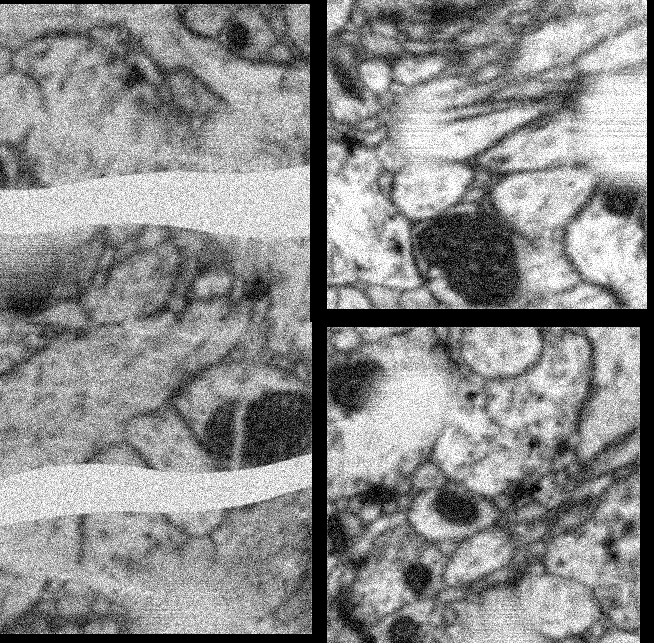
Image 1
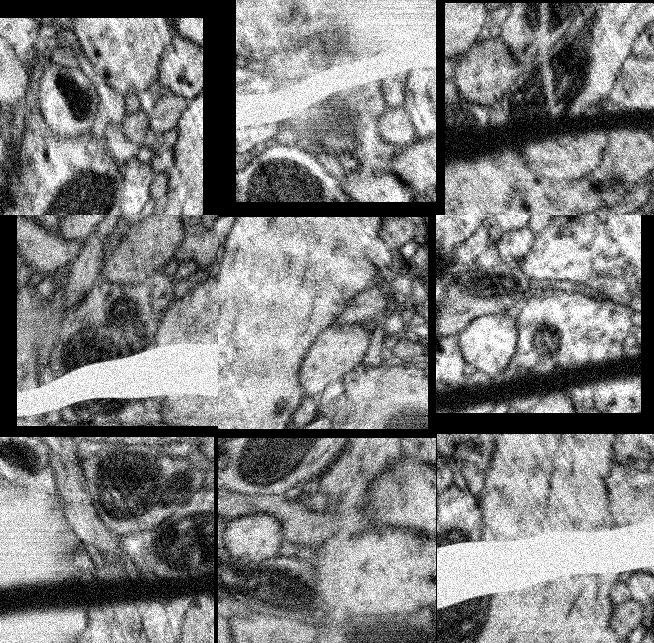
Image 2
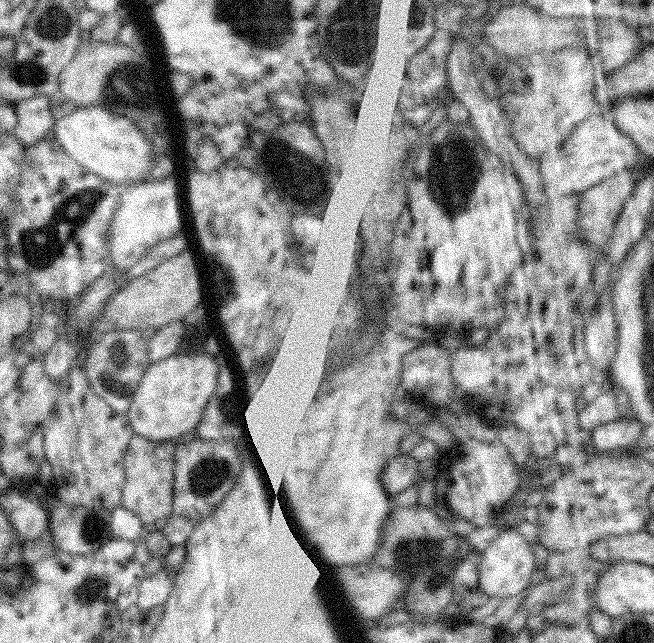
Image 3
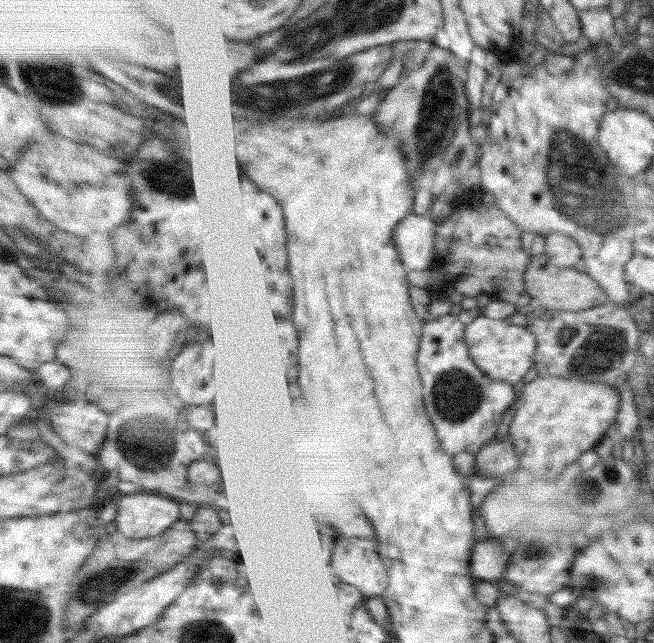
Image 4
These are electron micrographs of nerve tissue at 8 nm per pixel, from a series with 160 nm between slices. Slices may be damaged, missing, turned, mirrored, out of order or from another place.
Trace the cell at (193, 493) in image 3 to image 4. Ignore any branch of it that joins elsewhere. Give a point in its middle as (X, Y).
(500, 456)

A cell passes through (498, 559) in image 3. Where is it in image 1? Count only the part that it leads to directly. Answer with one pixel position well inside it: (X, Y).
(420, 191)

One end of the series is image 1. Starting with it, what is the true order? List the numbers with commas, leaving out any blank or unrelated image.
1, 4, 2, 3

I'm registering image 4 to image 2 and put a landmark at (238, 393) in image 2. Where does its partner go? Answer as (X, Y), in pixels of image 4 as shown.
(432, 575)

